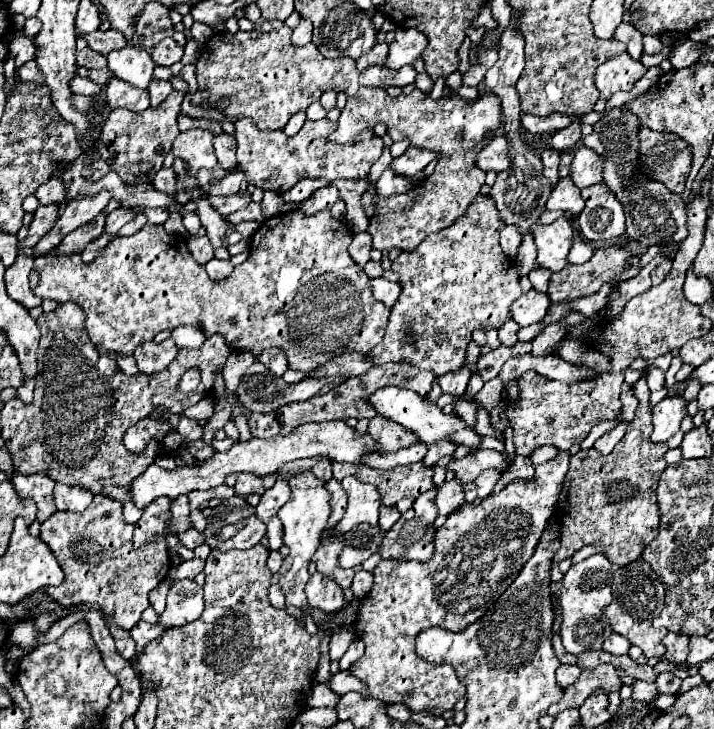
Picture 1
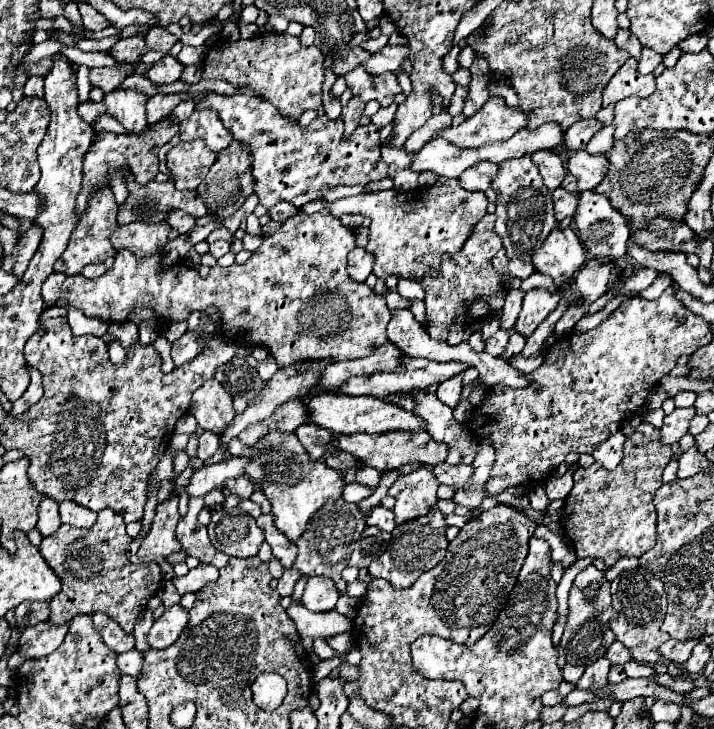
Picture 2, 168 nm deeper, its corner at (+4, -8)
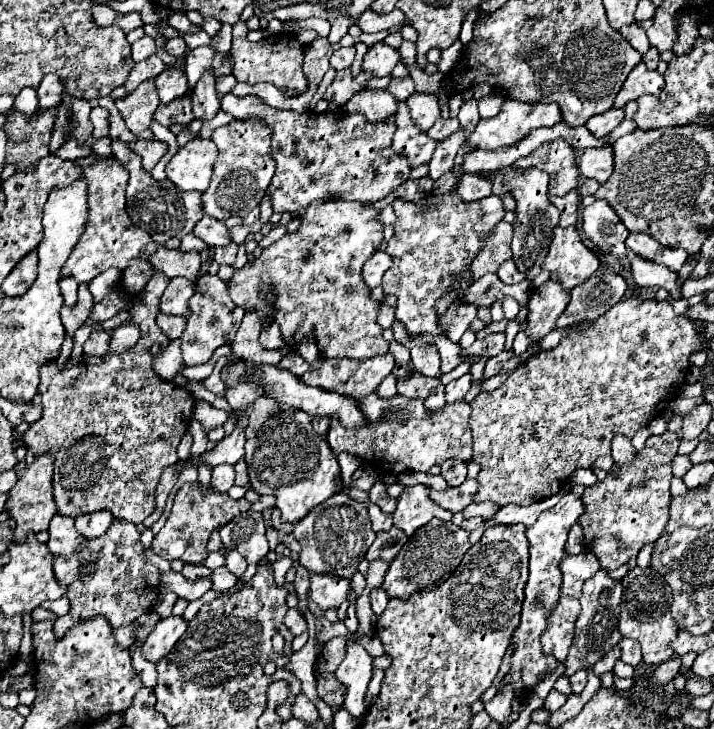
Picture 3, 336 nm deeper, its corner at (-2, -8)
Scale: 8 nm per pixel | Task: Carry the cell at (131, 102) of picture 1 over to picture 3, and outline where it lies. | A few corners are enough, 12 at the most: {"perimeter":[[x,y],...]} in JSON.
{"perimeter":[[143,81],[117,99],[133,135],[149,129],[159,105],[155,83]]}

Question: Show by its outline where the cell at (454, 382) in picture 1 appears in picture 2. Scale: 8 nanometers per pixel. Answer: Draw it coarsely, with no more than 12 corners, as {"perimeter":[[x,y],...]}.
{"perimeter":[[461,375],[439,383],[437,399],[457,407],[463,389]]}

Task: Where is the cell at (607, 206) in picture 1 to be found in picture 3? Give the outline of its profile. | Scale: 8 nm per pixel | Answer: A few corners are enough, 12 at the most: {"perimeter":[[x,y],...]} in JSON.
{"perimeter":[[607,201],[583,209],[583,231],[599,249],[627,253],[629,231]]}

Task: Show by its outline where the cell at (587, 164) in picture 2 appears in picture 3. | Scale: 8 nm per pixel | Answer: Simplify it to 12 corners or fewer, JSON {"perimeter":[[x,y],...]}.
{"perimeter":[[613,147],[585,149],[583,177],[607,181],[613,173]]}

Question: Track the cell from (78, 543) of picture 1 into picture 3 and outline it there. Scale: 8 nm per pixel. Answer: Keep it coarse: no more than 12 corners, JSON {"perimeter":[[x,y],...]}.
{"perimeter":[[117,521],[77,557],[55,557],[69,613],[125,627],[153,609],[159,569]]}

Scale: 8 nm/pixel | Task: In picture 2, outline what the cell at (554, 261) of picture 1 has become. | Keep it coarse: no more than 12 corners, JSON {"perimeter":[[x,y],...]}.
{"perimeter":[[555,228],[533,255],[535,269],[565,285],[581,269],[583,245]]}

